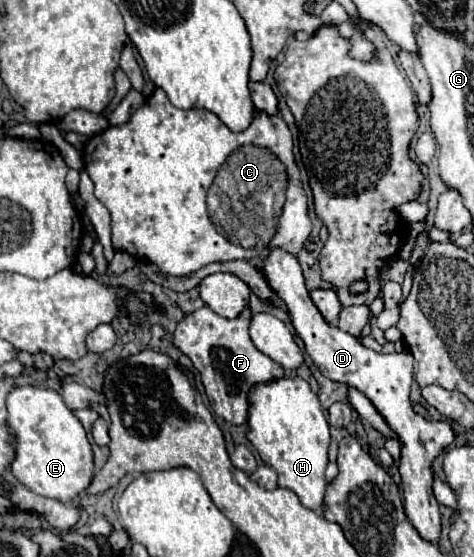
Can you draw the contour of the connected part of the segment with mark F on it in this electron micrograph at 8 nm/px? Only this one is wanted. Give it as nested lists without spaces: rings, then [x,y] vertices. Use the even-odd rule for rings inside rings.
[[[250,306],[242,310],[242,314],[234,320],[222,318],[210,308],[200,308],[178,322],[174,332],[174,346],[192,360],[194,368],[202,376],[202,384],[206,388],[206,396],[210,400],[212,410],[222,416],[230,424],[244,424],[248,418],[248,390],[258,382],[270,382],[280,378],[284,370],[266,354],[262,354],[248,336],[252,312]]]

